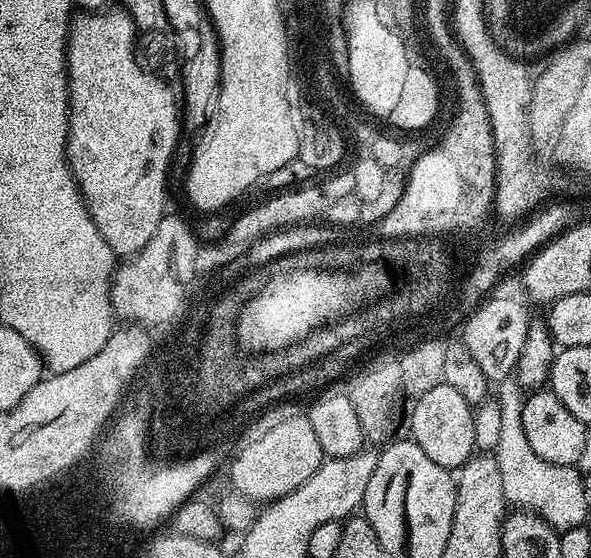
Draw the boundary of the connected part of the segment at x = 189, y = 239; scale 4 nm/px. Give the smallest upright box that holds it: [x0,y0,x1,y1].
[109,216,199,327]

